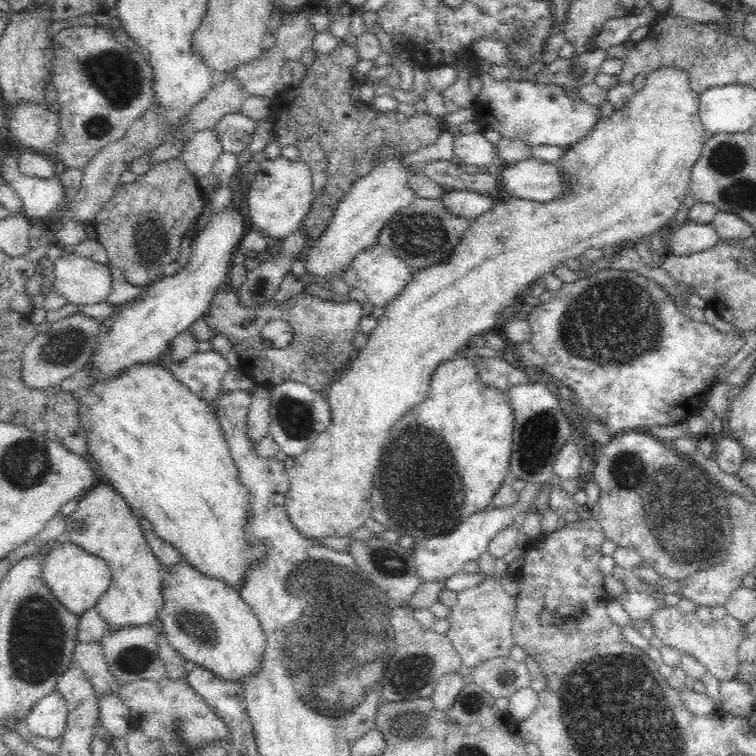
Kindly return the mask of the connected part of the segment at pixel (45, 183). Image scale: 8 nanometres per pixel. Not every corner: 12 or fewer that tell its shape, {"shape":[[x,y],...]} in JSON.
{"shape":[[19,155],[1,160],[2,176],[29,220],[45,220],[65,204],[56,177],[18,171]]}

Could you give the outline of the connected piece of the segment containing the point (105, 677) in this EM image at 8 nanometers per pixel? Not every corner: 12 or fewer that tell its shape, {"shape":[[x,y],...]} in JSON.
{"shape":[[78,642],[72,663],[88,675],[98,699],[119,691],[101,643]]}

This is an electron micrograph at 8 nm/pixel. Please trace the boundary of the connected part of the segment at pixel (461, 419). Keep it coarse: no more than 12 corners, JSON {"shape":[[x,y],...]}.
{"shape":[[474,358],[442,362],[373,476],[417,540],[491,506],[514,415]]}

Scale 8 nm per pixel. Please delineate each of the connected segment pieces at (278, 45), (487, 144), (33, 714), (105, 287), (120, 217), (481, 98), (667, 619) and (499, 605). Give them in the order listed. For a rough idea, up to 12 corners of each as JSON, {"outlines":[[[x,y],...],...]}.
{"outlines":[[[286,14],[275,45],[233,69],[250,94],[273,101],[290,84],[281,77],[317,35],[311,15]],[[483,131],[459,134],[453,142],[458,164],[503,165]],[[58,690],[24,719],[30,735],[59,741],[67,726]],[[74,254],[58,258],[56,293],[78,308],[112,294],[109,268]],[[183,159],[116,184],[91,224],[131,286],[179,258],[203,211]],[[477,71],[482,130],[570,147],[600,120],[558,85]],[[679,606],[648,620],[656,643],[695,656],[720,681],[736,679],[745,626],[709,625]],[[486,576],[458,593],[447,637],[466,672],[508,657],[517,597]]]}

